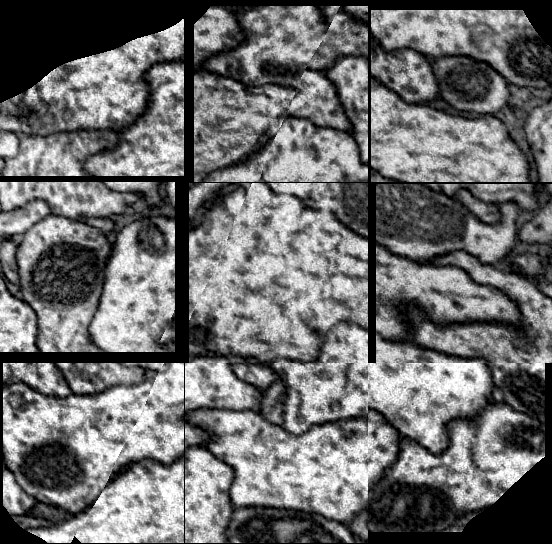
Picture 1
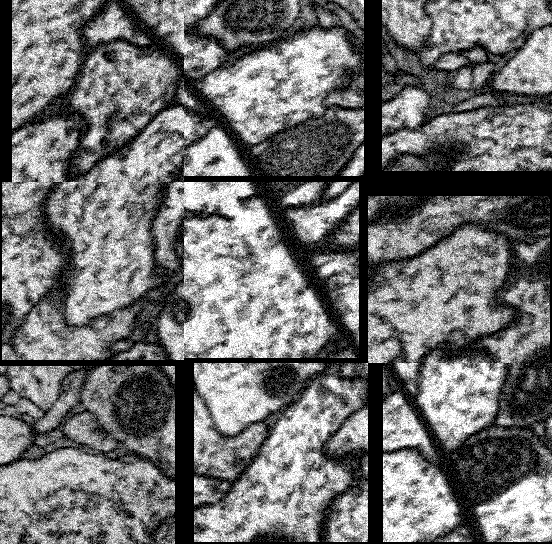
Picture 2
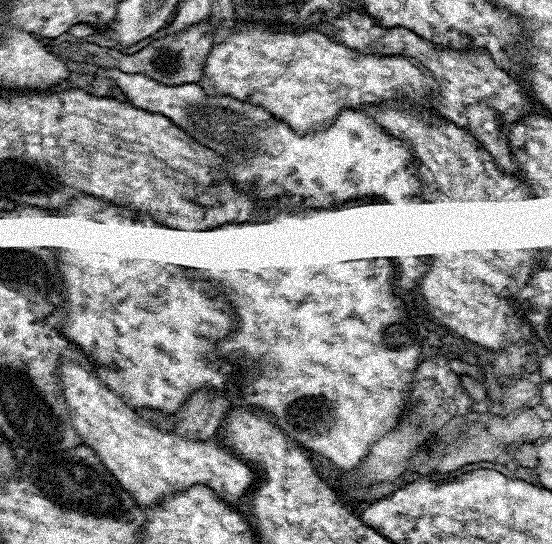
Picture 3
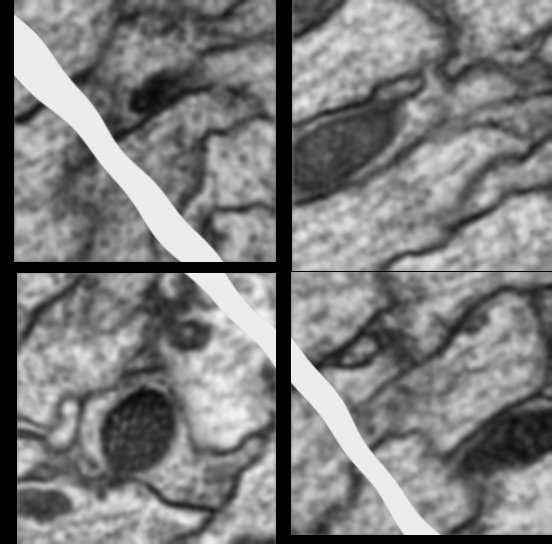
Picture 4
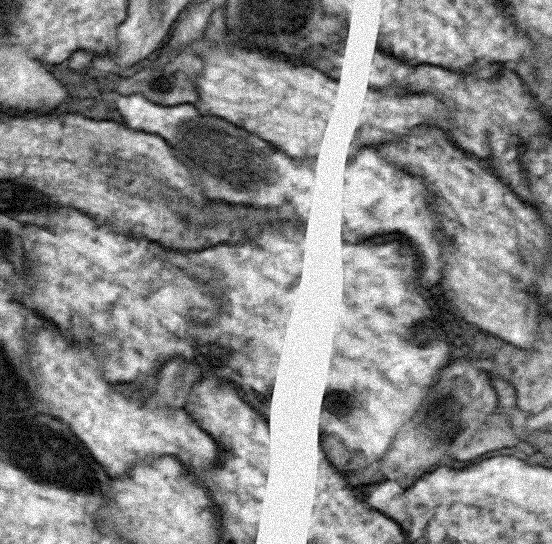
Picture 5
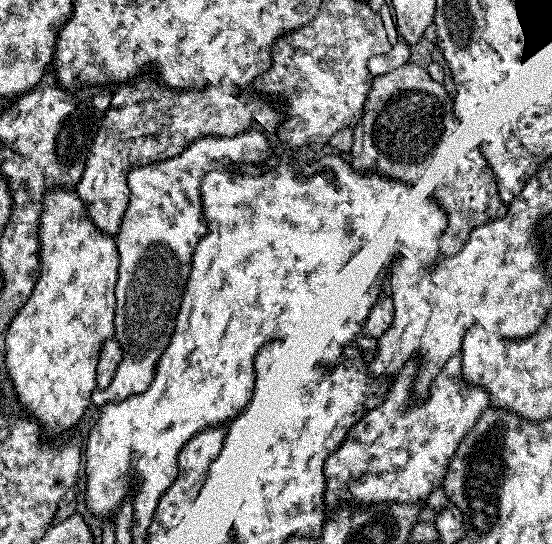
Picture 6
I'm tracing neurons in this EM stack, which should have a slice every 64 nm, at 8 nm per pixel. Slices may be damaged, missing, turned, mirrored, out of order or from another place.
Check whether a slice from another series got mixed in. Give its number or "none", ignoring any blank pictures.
none

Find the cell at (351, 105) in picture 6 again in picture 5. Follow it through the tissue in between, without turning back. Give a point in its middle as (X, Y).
(541, 376)

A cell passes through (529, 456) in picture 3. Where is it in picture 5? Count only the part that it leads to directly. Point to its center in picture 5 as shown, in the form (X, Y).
(538, 439)

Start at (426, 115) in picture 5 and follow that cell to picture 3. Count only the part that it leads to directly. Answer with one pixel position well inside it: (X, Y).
(309, 80)

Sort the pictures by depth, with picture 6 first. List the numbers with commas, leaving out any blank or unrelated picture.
6, 4, 1, 2, 5, 3

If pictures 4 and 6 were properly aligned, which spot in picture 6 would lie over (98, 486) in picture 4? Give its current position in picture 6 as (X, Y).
(449, 80)

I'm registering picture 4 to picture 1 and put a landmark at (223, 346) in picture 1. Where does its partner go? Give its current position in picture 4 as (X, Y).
(315, 357)

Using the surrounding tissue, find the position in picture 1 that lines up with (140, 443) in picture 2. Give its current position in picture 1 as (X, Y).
(40, 298)

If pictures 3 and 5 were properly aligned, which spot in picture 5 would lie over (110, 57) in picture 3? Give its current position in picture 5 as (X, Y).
(109, 81)

